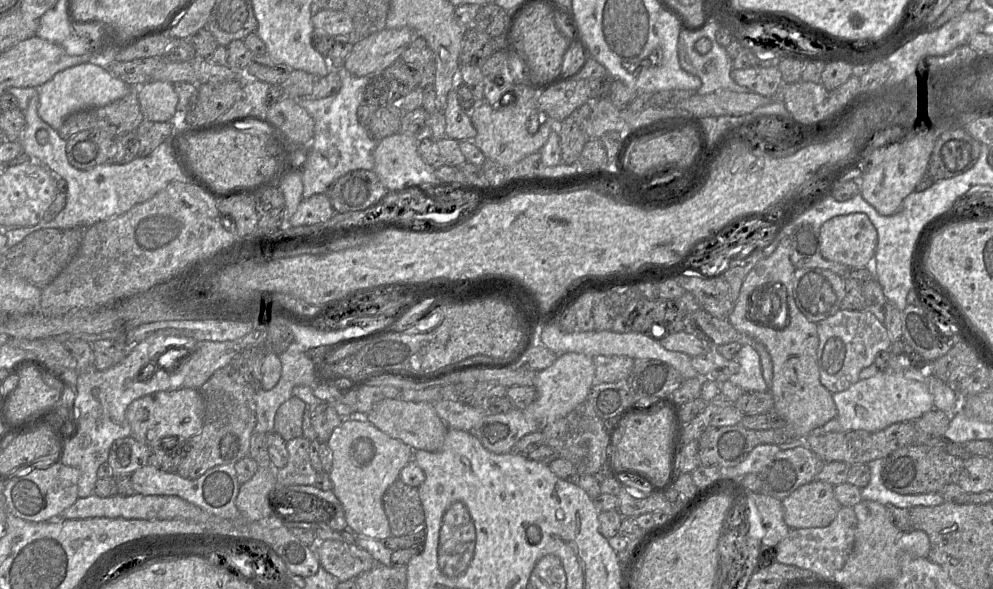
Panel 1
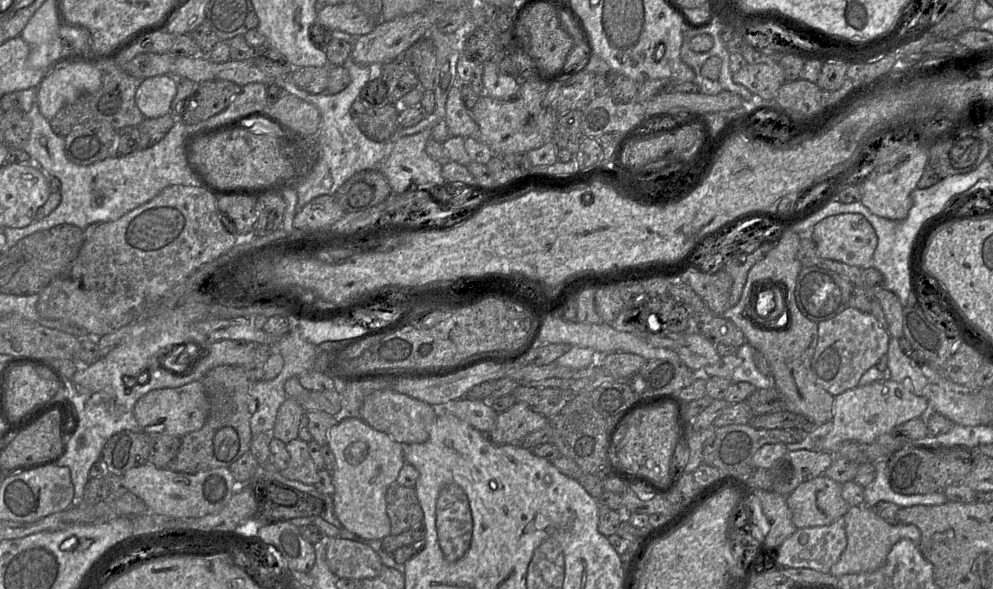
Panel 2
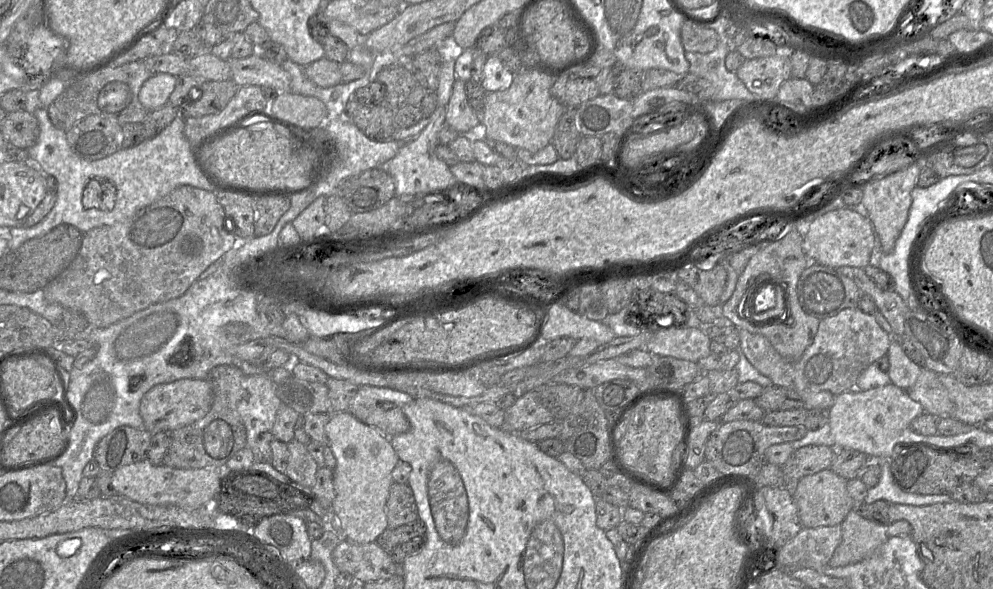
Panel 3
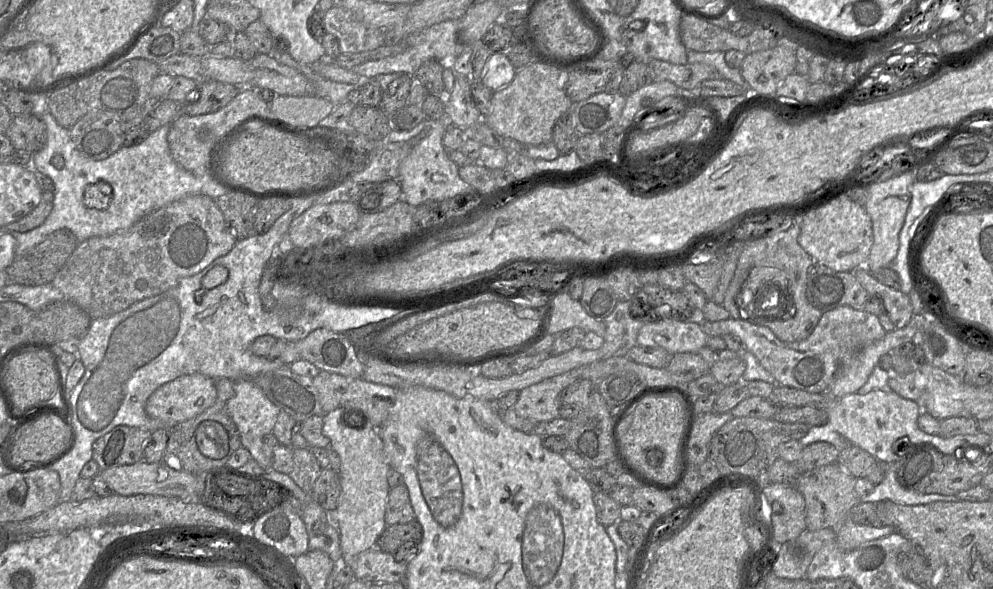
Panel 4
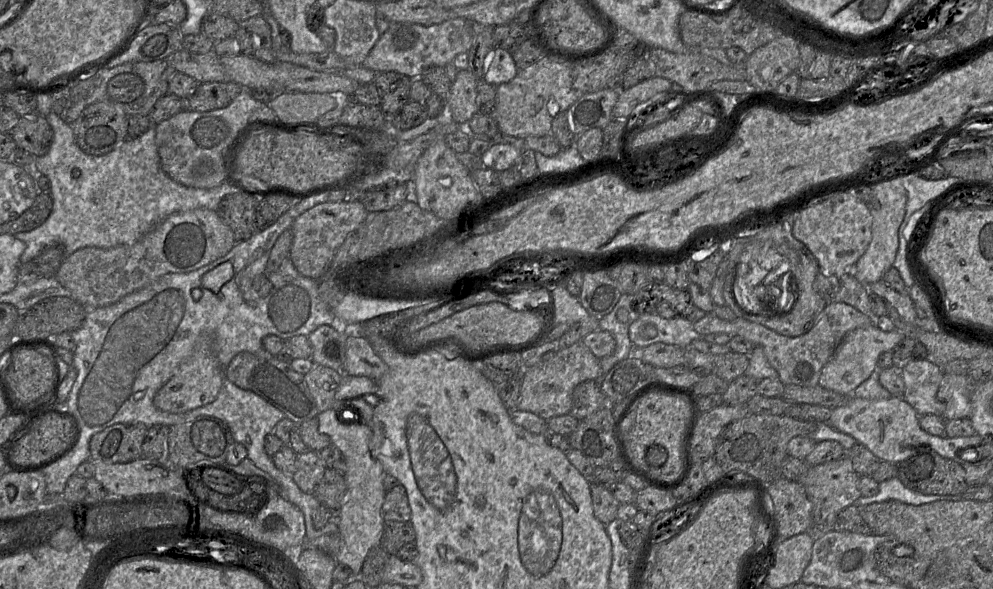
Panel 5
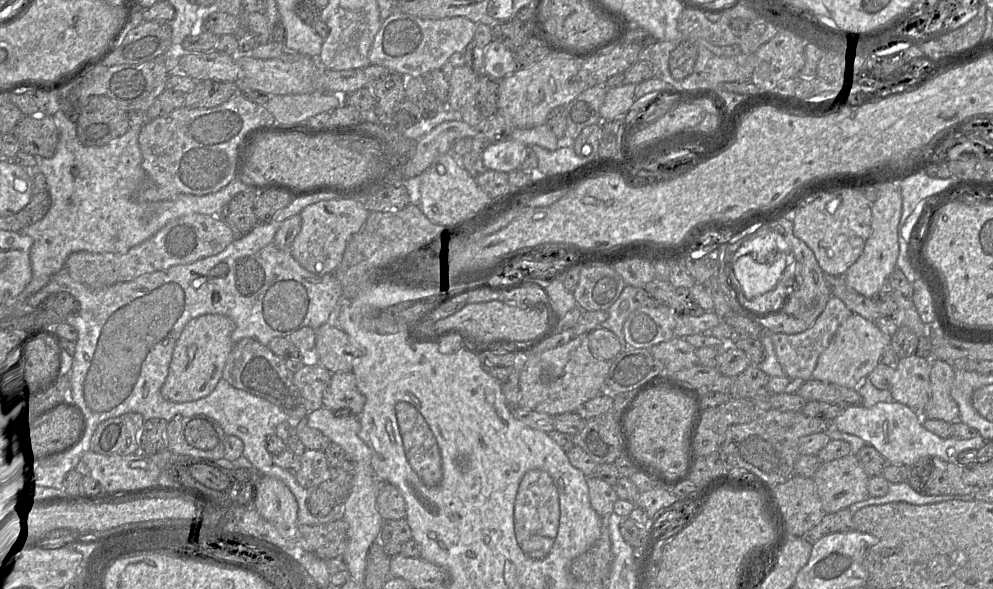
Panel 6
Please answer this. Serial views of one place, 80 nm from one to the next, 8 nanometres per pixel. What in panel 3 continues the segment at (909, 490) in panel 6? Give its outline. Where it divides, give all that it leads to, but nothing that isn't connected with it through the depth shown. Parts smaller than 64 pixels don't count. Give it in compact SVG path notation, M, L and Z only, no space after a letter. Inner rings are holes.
M891 459L871 460L879 462L881 467L881 478L877 485L868 489L867 495L864 499L865 503L884 500L890 504L923 506L954 501L949 494L919 495L903 491L893 483Z

